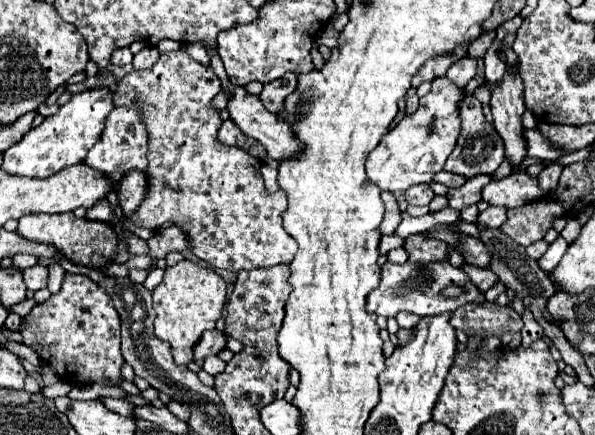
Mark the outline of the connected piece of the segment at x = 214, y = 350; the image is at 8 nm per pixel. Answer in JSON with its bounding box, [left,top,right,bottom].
[193,330,225,360]

